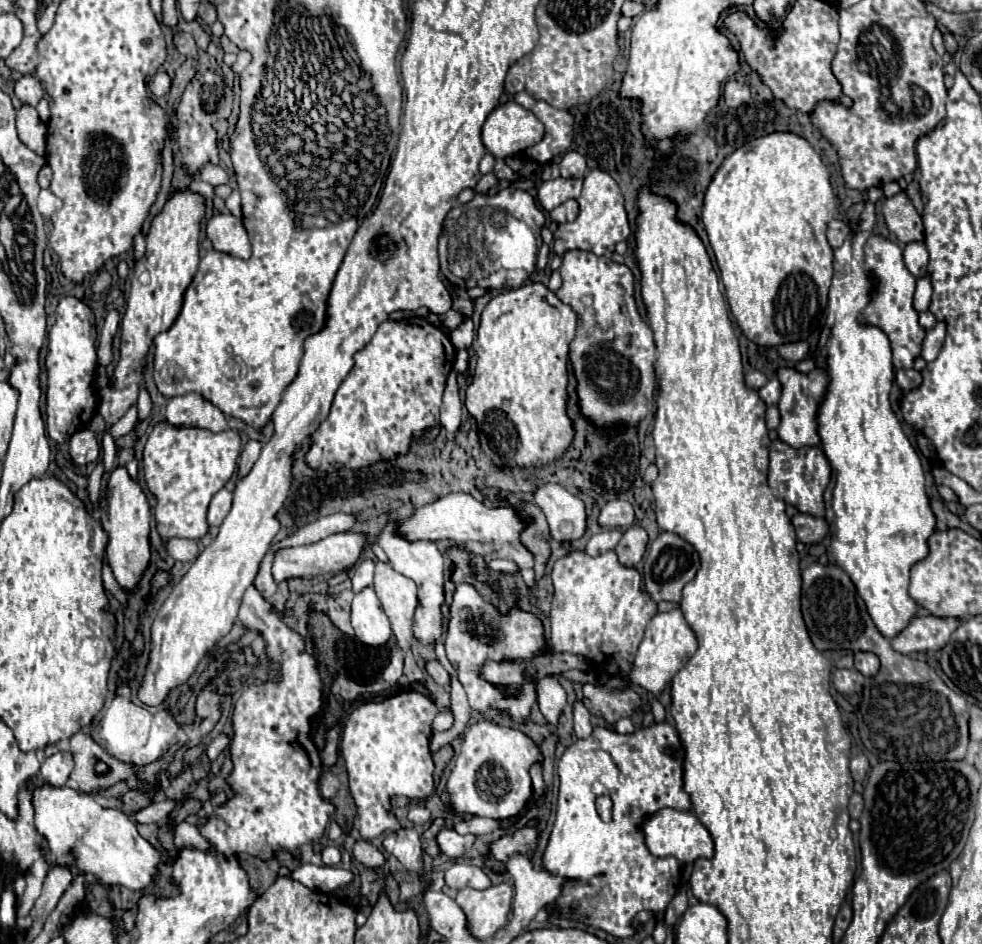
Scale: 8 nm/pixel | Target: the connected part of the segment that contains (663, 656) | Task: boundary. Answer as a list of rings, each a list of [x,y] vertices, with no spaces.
[[[680,610],[656,614],[650,620],[646,634],[644,634],[644,638],[638,646],[638,652],[636,652],[636,658],[634,658],[634,664],[632,664],[630,680],[632,680],[632,684],[638,684],[652,694],[660,694],[670,684],[674,674],[682,670],[682,666],[686,666],[688,652],[694,652],[697,649],[698,640],[694,638],[694,632],[686,624],[684,614]]]

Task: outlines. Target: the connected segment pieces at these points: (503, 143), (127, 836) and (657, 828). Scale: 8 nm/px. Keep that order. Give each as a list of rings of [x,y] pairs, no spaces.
[[[516,102],[498,106],[482,128],[482,142],[496,158],[524,152],[544,138],[544,124]]]
[[[68,786],[34,788],[34,822],[46,838],[56,864],[68,864],[82,872],[92,872],[106,884],[126,886],[130,890],[146,890],[156,884],[162,852],[144,840],[136,824],[118,808],[104,808],[92,796]]]
[[[674,808],[658,810],[642,824],[642,830],[646,836],[646,846],[654,856],[674,856],[684,864],[694,864],[694,860],[698,858],[714,856],[714,840],[710,832],[690,810],[684,810],[684,812],[674,810]]]

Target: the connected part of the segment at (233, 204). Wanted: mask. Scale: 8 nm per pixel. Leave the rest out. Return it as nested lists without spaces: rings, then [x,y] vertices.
[[[234,190],[234,192],[230,194],[230,198],[226,200],[226,208],[228,208],[236,218],[242,216],[242,204],[240,204],[240,192],[238,192],[238,190]]]

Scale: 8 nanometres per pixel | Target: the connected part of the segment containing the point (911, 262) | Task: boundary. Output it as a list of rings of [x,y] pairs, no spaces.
[[[922,240],[920,242],[908,242],[904,246],[904,262],[916,278],[922,278],[922,274],[926,274],[928,258],[930,256],[928,256],[928,250],[926,250]]]

